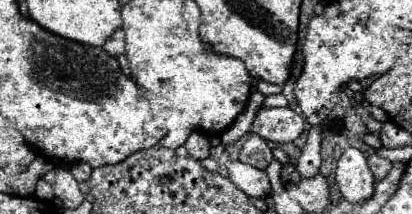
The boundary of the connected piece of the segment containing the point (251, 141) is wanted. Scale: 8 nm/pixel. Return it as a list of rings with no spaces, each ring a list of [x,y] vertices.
[[[250,133],[244,141],[244,145],[242,145],[240,161],[248,163],[248,165],[254,165],[258,169],[266,169],[272,159],[274,157],[272,157],[272,149],[268,147],[268,141],[264,141],[256,133]]]

